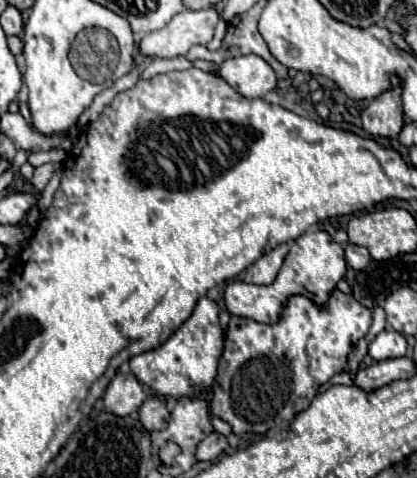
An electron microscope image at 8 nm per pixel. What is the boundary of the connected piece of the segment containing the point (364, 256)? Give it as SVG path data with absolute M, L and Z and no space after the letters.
M348 244L346 246L346 260L348 260L348 266L352 266L354 270L360 270L372 262L372 256L366 248L356 246L356 244Z

